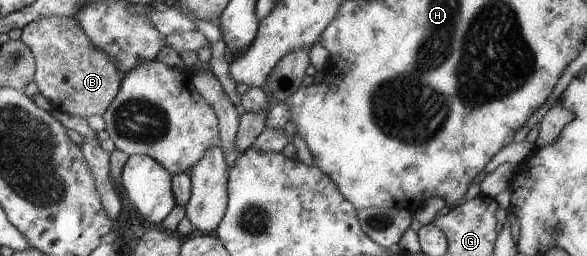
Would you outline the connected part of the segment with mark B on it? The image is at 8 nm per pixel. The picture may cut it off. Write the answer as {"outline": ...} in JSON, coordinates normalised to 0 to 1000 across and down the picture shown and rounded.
{"outline":[[[68,63],[43,102],[36,148],[61,219],[58,320],[94,426],[143,465],[175,445],[203,352],[208,281],[191,219],[153,168],[124,66]]]}

